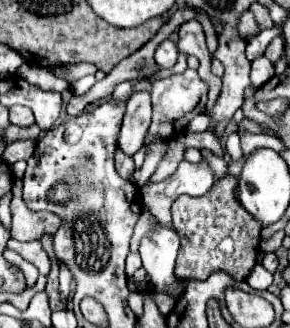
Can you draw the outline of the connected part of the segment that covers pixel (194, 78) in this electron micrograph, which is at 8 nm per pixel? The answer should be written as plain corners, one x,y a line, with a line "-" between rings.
188,69
182,75
170,75
166,79
156,81
154,85
148,85
146,81
138,81
136,83
136,91
142,89
150,89
152,93
152,125
150,125
150,135
160,135
160,137
174,137
180,131
186,129
186,125
200,113
204,113
204,105
206,105
206,93
208,93
208,85
198,77
196,71

